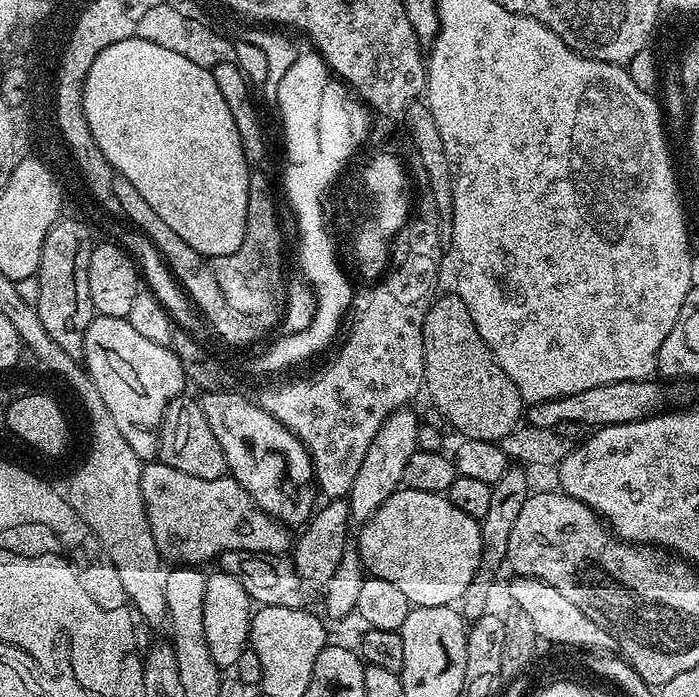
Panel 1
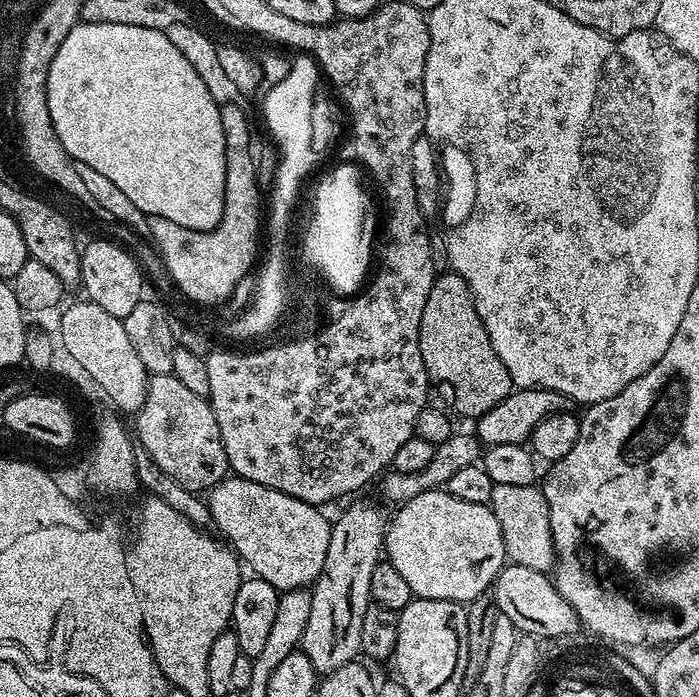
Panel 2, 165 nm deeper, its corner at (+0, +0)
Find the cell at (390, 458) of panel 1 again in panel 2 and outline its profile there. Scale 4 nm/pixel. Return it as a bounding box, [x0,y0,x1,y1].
[300,504,386,674]

